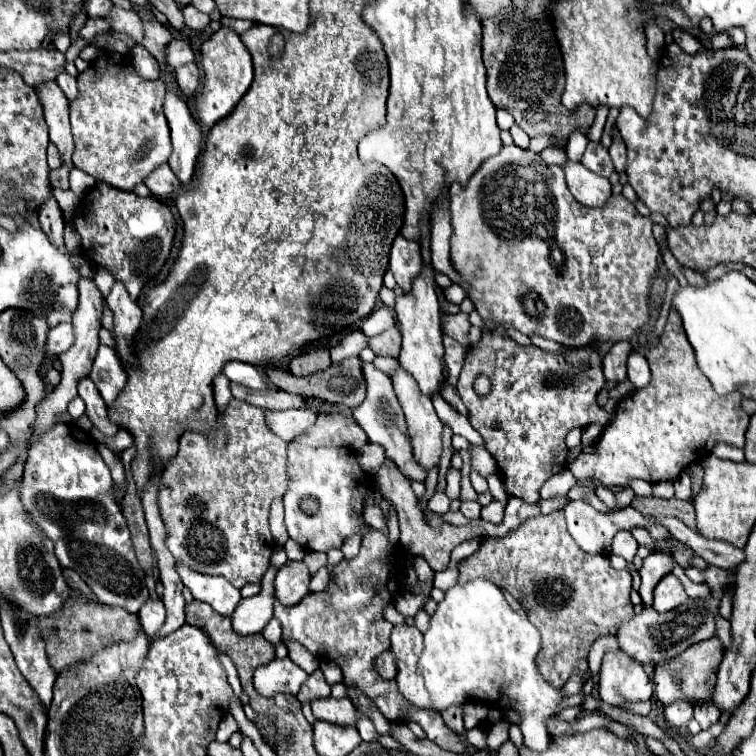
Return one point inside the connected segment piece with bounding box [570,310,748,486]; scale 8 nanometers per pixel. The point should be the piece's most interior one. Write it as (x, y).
(673, 422)

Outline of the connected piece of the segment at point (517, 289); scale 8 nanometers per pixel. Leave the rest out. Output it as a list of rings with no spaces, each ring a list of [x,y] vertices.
[[[504,146],[502,148],[502,174],[480,174],[484,166],[470,178],[466,188],[460,184],[452,184],[448,188],[450,194],[450,216],[452,216],[452,236],[450,236],[450,260],[454,270],[460,274],[460,286],[464,288],[466,296],[474,302],[476,312],[482,320],[492,320],[502,326],[512,326],[526,336],[542,336],[546,340],[554,340],[558,344],[580,348],[588,344],[604,344],[604,342],[622,342],[632,340],[640,328],[650,320],[650,284],[658,268],[658,246],[652,236],[650,218],[644,218],[636,212],[634,204],[628,202],[622,194],[610,196],[606,206],[602,208],[586,208],[574,200],[570,194],[562,166],[548,166],[542,162],[540,154],[532,150],[524,150],[518,146]]]

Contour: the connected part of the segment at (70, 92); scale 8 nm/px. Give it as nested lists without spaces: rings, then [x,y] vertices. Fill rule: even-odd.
[[[62,72],[58,78],[56,78],[56,84],[62,88],[62,92],[66,94],[68,100],[74,100],[76,94],[78,94],[78,88],[76,88],[76,78],[68,76],[66,72]]]

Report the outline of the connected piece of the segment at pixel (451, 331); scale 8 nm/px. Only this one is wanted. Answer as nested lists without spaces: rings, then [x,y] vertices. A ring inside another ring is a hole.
[[[464,312],[444,314],[440,320],[442,320],[440,326],[442,326],[442,332],[444,332],[444,334],[448,334],[448,336],[452,336],[454,340],[458,340],[460,344],[468,346],[468,338],[466,338],[466,334],[468,334],[468,330],[470,330],[468,314],[464,314]]]

